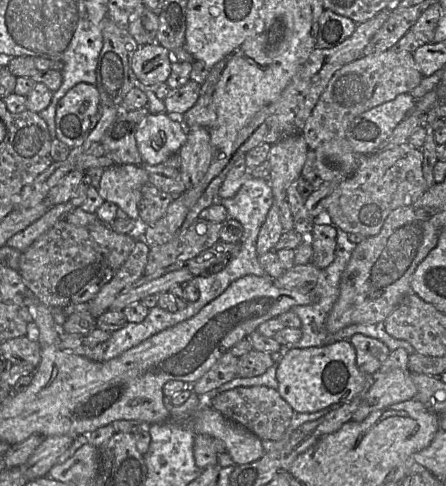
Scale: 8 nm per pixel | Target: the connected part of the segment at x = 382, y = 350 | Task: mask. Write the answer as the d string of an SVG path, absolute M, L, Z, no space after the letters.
M354 334L349 339L356 351L356 364L367 377L376 375L390 354L388 347L380 340Z

